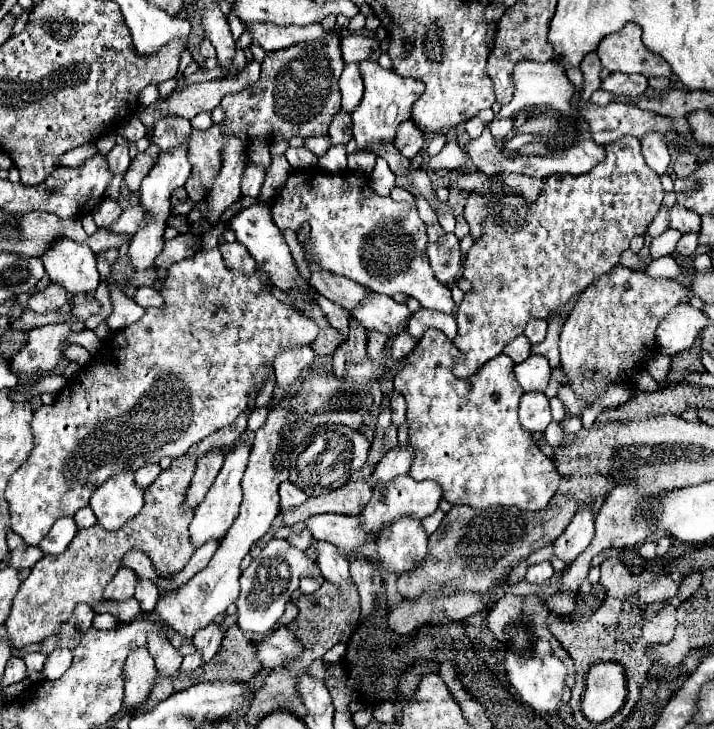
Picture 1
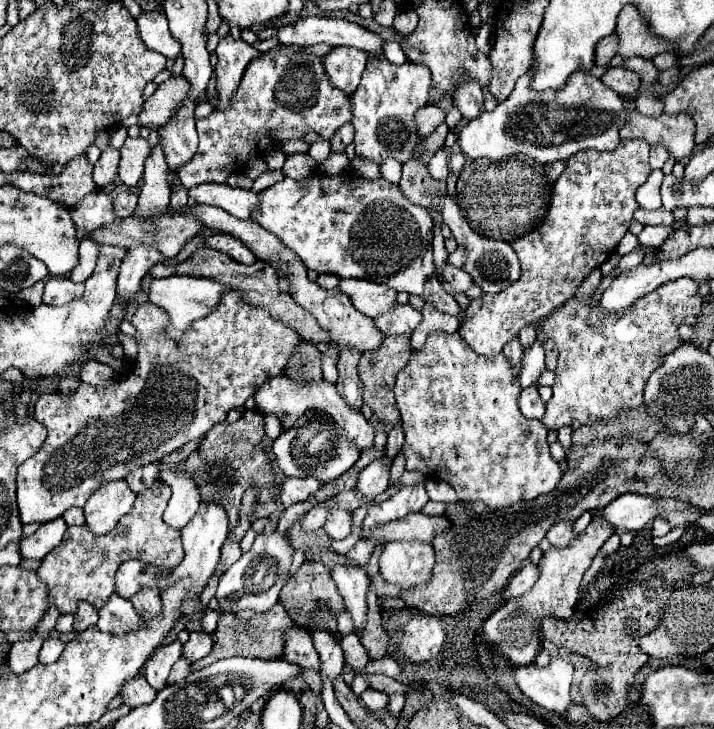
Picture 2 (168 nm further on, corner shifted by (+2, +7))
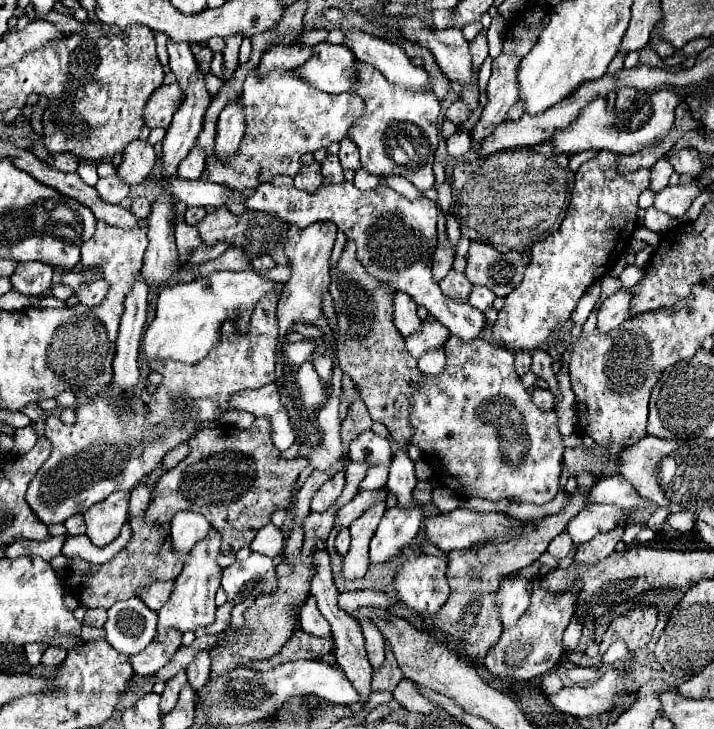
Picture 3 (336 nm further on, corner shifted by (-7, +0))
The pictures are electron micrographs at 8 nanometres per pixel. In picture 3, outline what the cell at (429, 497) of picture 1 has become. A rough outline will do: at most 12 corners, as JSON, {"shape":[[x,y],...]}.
{"shape":[[388,508],[370,542],[370,564],[408,548],[424,512]]}

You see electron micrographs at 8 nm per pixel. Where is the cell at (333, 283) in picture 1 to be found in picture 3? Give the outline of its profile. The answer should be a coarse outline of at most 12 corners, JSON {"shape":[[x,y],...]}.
{"shape":[[398,292],[394,298],[394,324],[402,336],[420,330],[416,302]]}

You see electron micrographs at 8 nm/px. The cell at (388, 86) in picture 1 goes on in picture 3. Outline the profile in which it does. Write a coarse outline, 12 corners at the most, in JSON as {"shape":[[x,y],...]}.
{"shape":[[354,62],[362,168],[434,184],[440,102]]}

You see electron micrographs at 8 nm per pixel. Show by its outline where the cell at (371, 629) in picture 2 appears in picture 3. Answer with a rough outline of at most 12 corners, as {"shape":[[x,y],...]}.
{"shape":[[386,646],[386,662],[372,674],[372,690],[392,692],[402,672]]}

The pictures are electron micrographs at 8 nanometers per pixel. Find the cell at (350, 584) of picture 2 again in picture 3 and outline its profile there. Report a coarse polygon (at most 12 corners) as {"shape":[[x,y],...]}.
{"shape":[[364,622],[368,660],[372,668],[384,664],[384,638]]}

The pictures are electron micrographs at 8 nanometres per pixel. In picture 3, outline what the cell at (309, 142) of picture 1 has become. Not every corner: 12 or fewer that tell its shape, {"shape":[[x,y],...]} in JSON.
{"shape":[[326,156],[322,176],[328,184],[344,180],[338,156]]}

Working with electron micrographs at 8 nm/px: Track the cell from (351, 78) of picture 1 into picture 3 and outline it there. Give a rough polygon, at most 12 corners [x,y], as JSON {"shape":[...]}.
{"shape":[[320,42],[294,74],[330,94],[354,86],[354,54]]}

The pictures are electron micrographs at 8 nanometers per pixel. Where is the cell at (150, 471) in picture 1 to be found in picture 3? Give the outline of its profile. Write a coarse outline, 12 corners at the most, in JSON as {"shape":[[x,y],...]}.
{"shape":[[138,486],[130,492],[128,518],[144,514],[152,486]]}

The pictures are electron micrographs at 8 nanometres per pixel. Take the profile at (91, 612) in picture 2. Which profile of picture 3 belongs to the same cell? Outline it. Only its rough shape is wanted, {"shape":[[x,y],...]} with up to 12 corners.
{"shape":[[104,608],[86,610],[84,624],[104,626]]}

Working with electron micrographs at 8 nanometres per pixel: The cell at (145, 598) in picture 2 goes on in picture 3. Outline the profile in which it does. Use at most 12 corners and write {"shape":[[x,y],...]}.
{"shape":[[168,632],[130,656],[140,676],[154,674],[178,652],[182,634]]}

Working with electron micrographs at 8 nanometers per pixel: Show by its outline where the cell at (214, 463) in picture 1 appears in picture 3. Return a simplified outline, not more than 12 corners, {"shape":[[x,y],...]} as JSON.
{"shape":[[194,512],[172,520],[172,546],[188,564],[194,544],[204,540],[212,524]]}

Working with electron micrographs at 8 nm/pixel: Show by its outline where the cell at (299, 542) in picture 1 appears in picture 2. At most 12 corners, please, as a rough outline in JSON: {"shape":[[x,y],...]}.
{"shape":[[313,507],[303,519],[301,529],[305,533],[323,527],[327,509]]}

